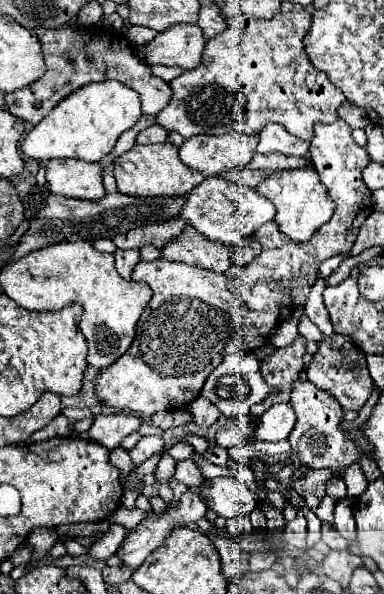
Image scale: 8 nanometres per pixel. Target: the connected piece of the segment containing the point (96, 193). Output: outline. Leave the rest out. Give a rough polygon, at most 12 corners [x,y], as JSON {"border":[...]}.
{"border":[[53,159],[51,193],[87,201],[105,197],[99,163]]}

